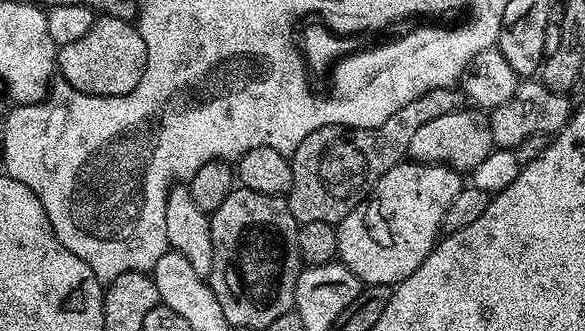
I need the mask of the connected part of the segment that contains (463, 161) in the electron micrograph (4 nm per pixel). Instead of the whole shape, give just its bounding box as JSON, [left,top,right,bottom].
[409,106,494,174]

